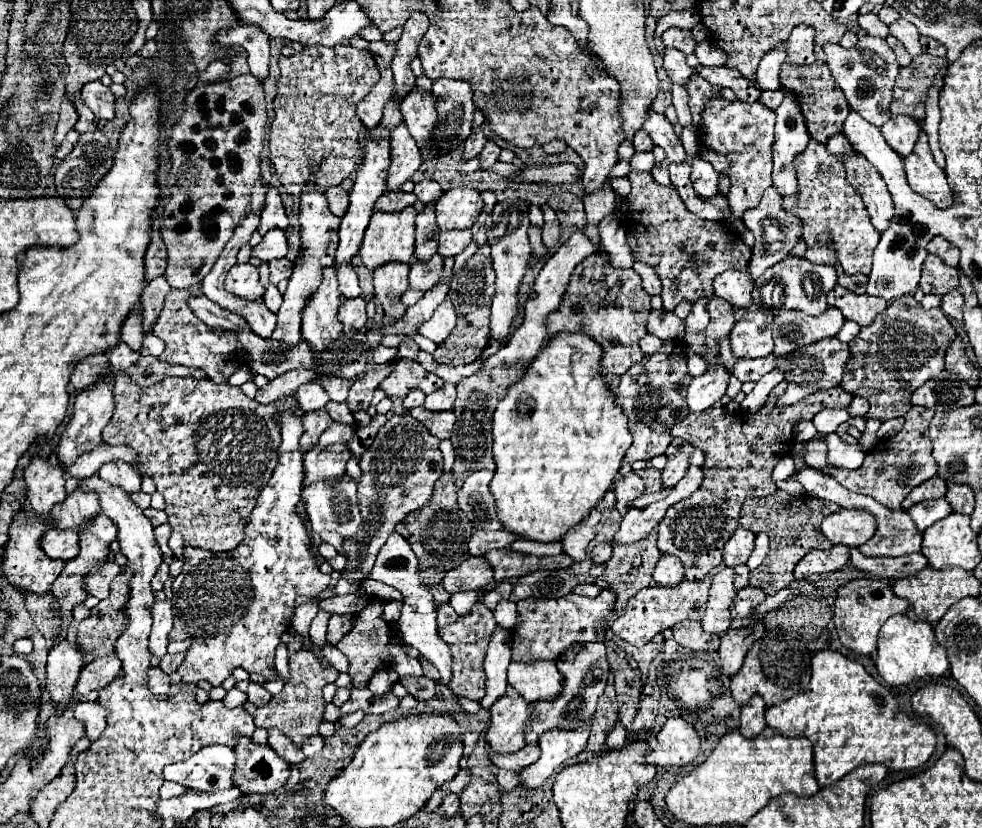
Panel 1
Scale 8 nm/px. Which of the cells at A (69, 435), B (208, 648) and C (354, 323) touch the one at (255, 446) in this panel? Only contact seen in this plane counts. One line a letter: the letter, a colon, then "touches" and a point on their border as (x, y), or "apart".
A: touches (113, 407)
B: touches (258, 493)
C: apart

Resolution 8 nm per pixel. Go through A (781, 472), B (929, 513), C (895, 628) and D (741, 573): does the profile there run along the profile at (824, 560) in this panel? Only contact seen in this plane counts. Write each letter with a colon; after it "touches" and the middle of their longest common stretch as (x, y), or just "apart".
A: apart
B: apart
C: apart
D: apart

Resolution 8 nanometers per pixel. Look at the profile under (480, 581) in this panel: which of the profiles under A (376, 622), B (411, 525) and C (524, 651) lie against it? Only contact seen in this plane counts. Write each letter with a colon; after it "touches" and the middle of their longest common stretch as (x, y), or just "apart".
A: apart
B: touches (454, 567)
C: apart

